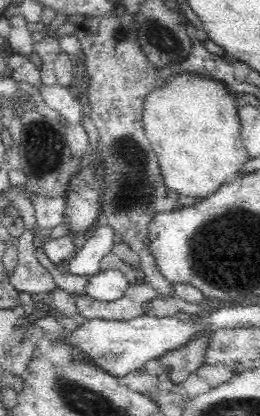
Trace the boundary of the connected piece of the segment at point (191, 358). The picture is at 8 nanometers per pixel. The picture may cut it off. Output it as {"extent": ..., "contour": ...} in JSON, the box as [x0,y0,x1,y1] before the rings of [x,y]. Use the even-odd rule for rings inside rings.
{"extent":[156,334,210,384],"contour":[[[202,334],[199,338],[190,340],[180,349],[156,357],[156,362],[164,366],[166,376],[172,384],[181,384],[190,377],[191,373],[196,373],[197,369],[202,366],[204,351],[206,351],[210,337],[210,334]]]}

